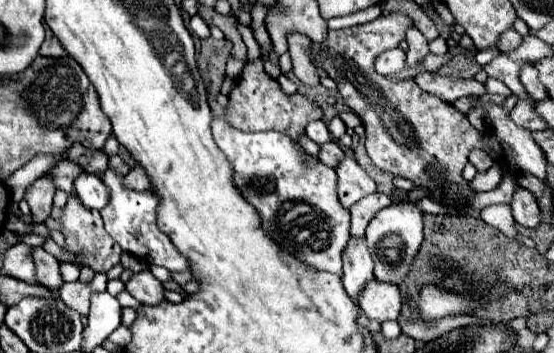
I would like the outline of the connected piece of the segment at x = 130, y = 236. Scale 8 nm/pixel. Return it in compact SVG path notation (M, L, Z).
M107 169L101 177L103 177L105 185L111 189L111 201L105 209L101 209L101 217L105 221L105 231L121 245L121 249L135 255L137 259L151 261L169 271L189 271L189 263L185 261L185 257L179 255L179 251L173 247L169 237L165 233L161 233L157 227L157 217L155 217L155 209L159 205L157 195L153 191L139 193L139 191L125 189L121 185L123 175L119 175L111 169Z

